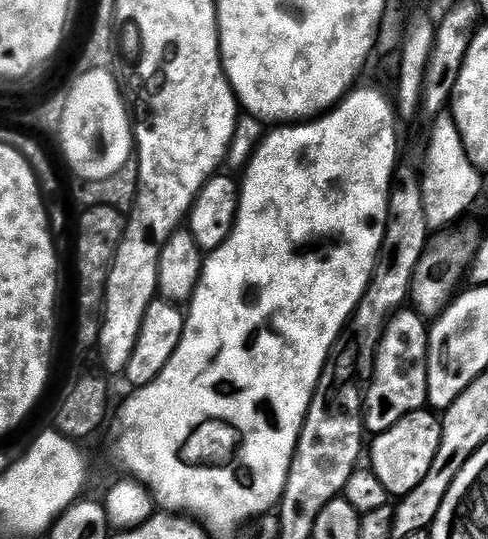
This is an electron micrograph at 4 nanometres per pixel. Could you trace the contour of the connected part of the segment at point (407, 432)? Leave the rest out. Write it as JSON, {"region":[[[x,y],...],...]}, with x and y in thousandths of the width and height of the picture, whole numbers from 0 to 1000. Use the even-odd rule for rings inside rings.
{"region":[[[869,755],[830,770],[822,777],[814,777],[814,785],[805,785],[805,792],[797,792],[797,800],[766,805],[758,813],[756,848],[760,840],[760,855],[756,855],[756,866],[773,881],[773,889],[781,889],[789,911],[803,924],[824,926],[832,915],[846,911],[846,904],[855,904],[855,896],[863,896],[863,889],[873,881],[877,866],[883,865],[883,853],[900,827],[900,809],[906,805],[906,779],[881,757]]]}

